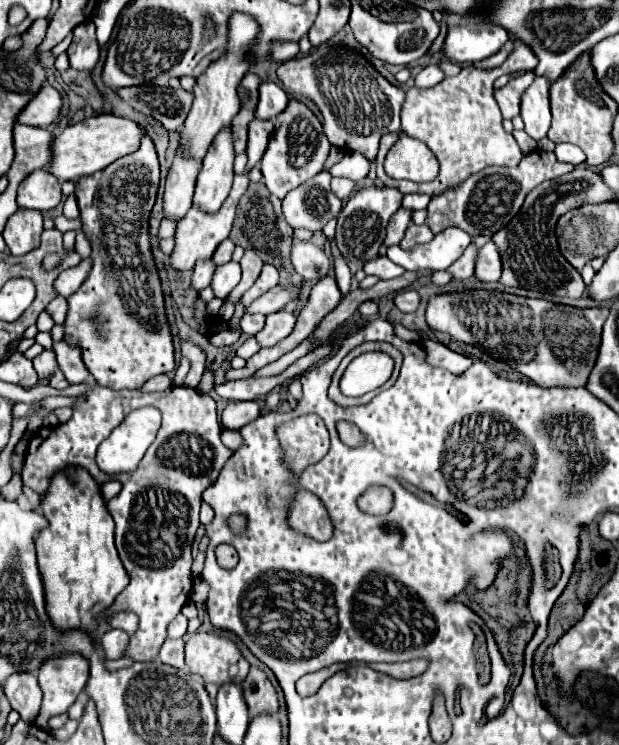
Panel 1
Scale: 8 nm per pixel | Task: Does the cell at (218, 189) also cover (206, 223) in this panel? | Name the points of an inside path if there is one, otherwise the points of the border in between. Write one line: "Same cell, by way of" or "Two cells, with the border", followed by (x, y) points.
Two cells, with the border (192, 205), (200, 206), (205, 212), (218, 212), (221, 209), (223, 202), (225, 202), (225, 200), (229, 197), (230, 191), (232, 190), (234, 174)

